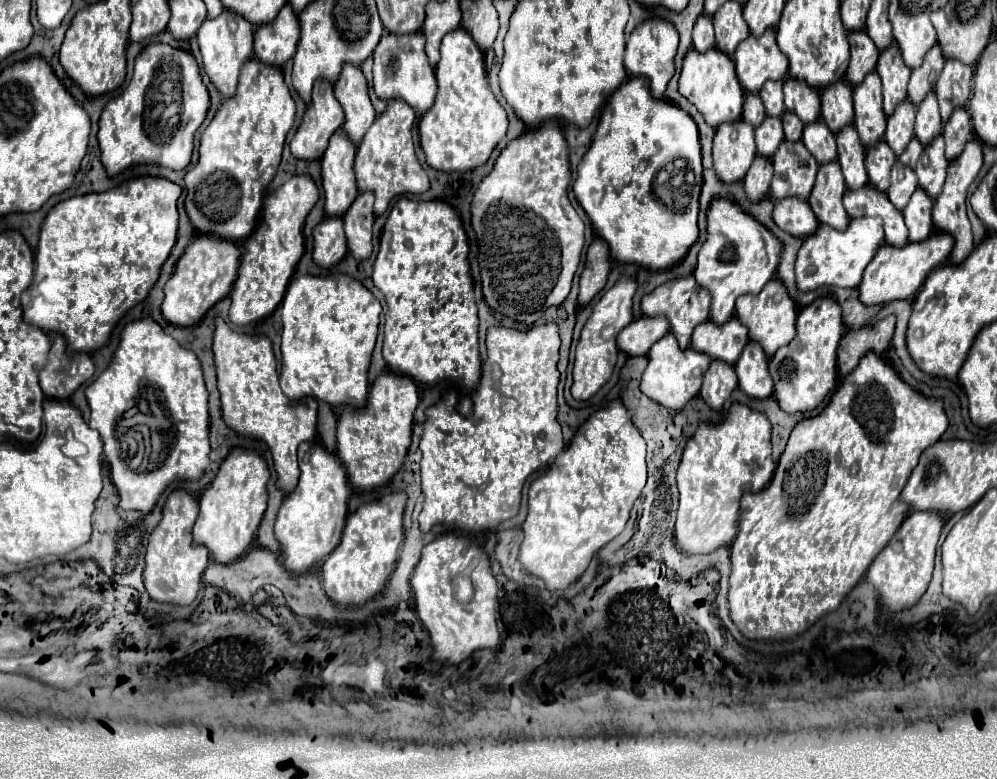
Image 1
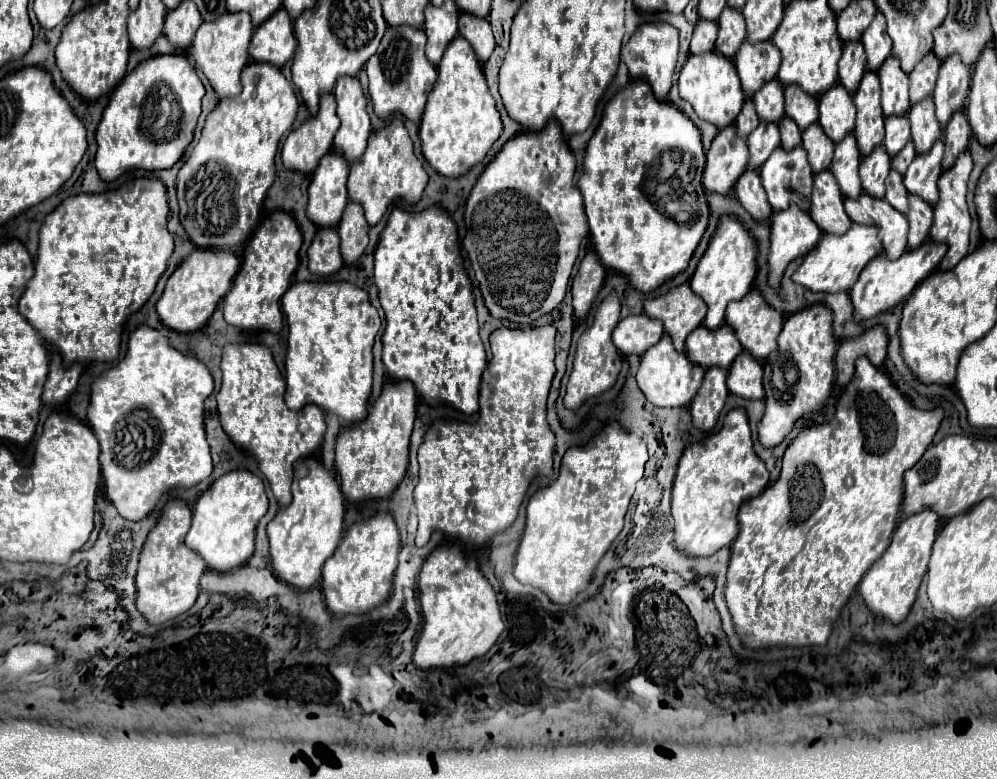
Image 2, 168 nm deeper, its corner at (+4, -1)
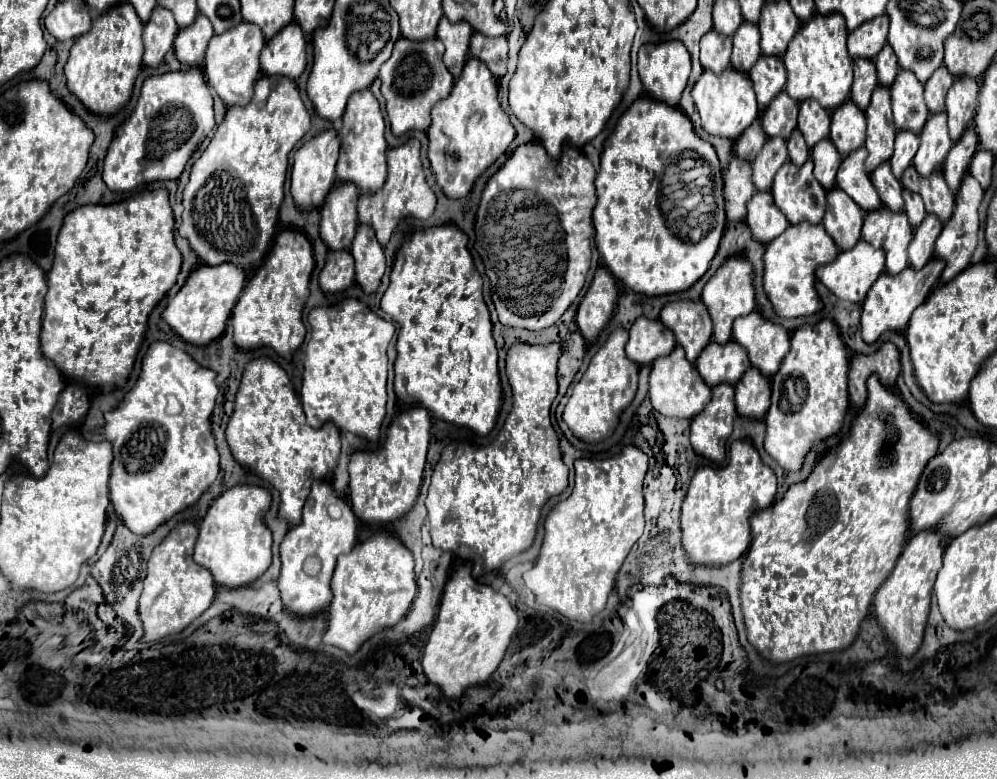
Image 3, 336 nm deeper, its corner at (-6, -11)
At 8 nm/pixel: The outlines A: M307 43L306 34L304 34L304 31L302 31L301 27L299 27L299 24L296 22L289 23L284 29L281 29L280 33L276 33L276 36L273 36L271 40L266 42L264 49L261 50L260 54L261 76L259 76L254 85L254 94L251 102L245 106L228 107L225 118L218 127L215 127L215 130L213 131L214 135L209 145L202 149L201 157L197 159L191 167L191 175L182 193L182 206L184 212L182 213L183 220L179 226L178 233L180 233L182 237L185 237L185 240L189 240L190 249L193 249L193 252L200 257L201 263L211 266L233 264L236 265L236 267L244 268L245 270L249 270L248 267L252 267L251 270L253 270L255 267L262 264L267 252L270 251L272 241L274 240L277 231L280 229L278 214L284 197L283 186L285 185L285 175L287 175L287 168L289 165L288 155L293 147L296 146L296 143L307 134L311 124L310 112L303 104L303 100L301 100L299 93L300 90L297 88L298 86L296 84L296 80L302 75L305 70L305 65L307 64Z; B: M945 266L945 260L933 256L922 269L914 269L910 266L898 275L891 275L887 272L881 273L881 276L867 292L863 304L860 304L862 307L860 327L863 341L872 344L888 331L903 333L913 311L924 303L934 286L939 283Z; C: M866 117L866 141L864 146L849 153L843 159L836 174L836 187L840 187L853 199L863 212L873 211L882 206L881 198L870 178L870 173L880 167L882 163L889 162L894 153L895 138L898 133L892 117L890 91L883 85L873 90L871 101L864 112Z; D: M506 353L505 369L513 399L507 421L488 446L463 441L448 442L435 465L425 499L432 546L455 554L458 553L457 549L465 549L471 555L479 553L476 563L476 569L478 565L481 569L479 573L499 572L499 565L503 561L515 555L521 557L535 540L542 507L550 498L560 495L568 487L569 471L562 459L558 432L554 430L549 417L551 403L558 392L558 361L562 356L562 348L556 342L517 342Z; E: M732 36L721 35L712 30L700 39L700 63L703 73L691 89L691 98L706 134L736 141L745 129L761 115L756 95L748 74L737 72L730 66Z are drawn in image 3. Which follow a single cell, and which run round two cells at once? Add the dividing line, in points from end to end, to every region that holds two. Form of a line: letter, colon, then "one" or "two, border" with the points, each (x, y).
A: two, border (261, 75), (289, 76), (295, 80)
B: one
C: two, border (864, 145), (867, 156), (863, 164), (869, 173)
D: one
E: two, border (729, 66), (719, 73), (709, 69), (703, 70)

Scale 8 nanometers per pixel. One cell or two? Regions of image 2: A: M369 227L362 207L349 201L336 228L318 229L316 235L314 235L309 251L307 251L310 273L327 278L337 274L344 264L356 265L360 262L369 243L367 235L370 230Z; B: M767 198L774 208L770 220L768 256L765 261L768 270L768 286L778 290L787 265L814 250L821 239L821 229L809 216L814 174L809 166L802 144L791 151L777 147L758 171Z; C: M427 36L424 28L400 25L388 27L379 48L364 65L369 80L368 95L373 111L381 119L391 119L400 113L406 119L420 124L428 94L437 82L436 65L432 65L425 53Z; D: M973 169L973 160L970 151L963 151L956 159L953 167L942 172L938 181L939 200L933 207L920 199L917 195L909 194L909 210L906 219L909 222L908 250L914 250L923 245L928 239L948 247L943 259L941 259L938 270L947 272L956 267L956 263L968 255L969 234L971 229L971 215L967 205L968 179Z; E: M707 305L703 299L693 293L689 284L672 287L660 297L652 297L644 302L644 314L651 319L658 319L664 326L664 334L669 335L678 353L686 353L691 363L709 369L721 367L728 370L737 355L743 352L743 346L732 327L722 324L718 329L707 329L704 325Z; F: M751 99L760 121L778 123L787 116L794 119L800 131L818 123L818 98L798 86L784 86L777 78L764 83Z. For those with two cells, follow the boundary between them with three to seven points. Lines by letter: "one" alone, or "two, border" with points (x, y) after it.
A: two, border (336, 228), (339, 251), (344, 263)
B: two, border (774, 211), (784, 209), (790, 205), (796, 205), (807, 212)
C: one
D: two, border (933, 207), (933, 217), (929, 230), (930, 237)
E: two, border (703, 324), (700, 324), (684, 340), (684, 351)
F: two, border (784, 86), (783, 101), (784, 115)

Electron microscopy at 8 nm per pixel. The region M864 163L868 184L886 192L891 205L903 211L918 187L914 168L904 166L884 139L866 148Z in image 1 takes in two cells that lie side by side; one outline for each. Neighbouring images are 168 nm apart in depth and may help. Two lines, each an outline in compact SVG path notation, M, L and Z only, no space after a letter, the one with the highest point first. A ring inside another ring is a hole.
M884 139L866 148L864 163L869 178L868 184L886 192L890 185L890 170L896 159L896 155Z
M896 159L890 170L890 185L886 190L891 205L895 206L897 210L903 211L917 187L918 179L914 168L904 166L900 160Z

